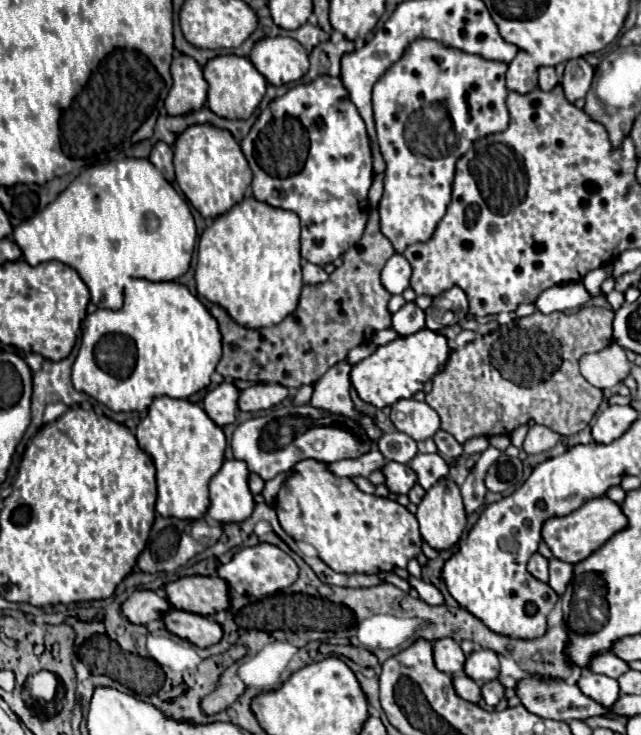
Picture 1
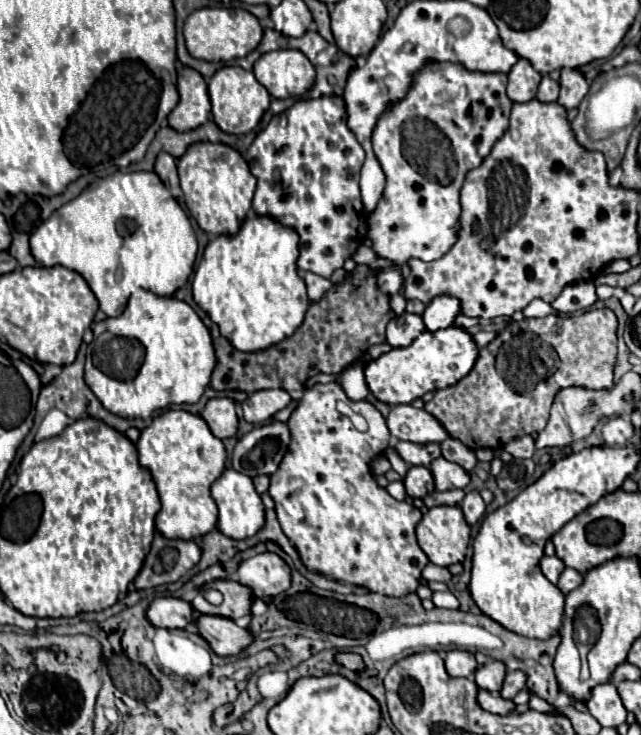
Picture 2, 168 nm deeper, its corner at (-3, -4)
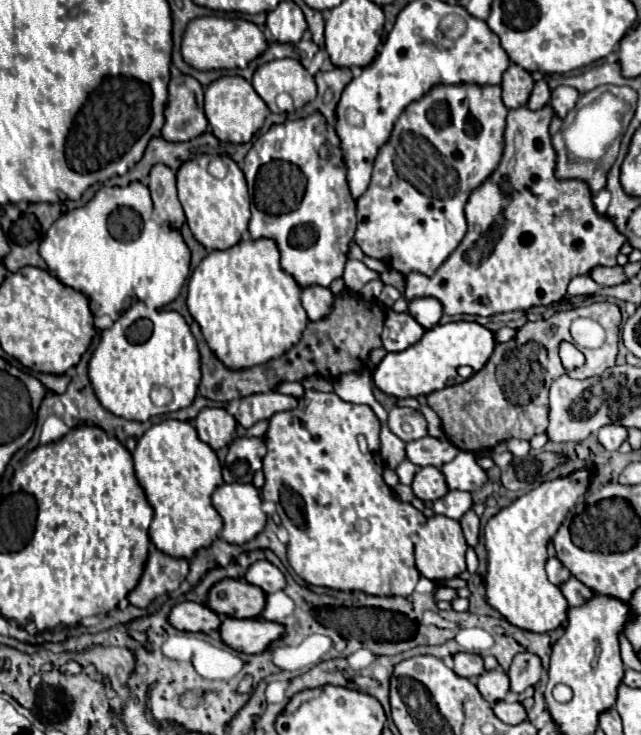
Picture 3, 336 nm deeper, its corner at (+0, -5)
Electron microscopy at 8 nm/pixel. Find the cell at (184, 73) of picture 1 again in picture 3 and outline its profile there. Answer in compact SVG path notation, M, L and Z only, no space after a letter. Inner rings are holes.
M178 76L170 80L170 98L164 110L166 124L162 136L168 142L184 142L206 132L208 120L204 114L204 88L192 76Z

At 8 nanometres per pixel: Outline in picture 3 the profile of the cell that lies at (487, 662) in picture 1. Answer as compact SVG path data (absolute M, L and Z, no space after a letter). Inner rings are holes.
M486 670L484 674L478 676L476 680L480 694L488 700L488 702L496 702L502 700L508 690L510 690L510 682L504 670Z

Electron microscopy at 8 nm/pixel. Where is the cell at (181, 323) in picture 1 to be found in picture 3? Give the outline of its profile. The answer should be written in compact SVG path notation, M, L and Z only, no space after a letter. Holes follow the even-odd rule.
M136 302L112 324L112 328L100 332L98 346L88 362L88 378L100 404L126 420L148 422L152 416L186 408L194 402L202 378L196 338L192 336L184 316L176 310L152 310L144 302ZM138 318L150 318L154 322L154 330L146 342L132 344L126 338L126 330ZM154 384L164 384L174 394L172 402L164 408L156 408L150 400L150 390Z

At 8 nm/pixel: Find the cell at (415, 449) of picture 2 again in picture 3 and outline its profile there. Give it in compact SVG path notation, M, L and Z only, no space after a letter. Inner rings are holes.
M426 436L424 440L414 440L406 444L406 456L416 466L436 466L450 462L458 454L458 448L450 442L440 442L438 438Z

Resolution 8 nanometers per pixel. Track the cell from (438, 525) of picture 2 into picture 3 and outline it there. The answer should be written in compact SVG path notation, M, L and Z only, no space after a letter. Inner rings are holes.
M434 514L432 518L426 520L424 528L418 532L416 566L418 566L420 574L432 582L442 580L442 578L456 578L460 572L466 570L466 562L464 562L466 550L468 550L468 544L464 540L458 520Z

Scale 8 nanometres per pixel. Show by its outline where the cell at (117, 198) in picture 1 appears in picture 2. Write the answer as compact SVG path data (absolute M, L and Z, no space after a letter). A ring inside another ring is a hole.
M117 171L91 183L79 197L65 203L47 221L35 227L31 233L31 253L43 267L61 265L79 273L95 293L101 311L107 317L119 317L127 305L131 285L149 289L159 297L171 297L179 287L183 287L193 273L197 239L189 217L179 207L179 203L171 199L169 191L153 171Z

